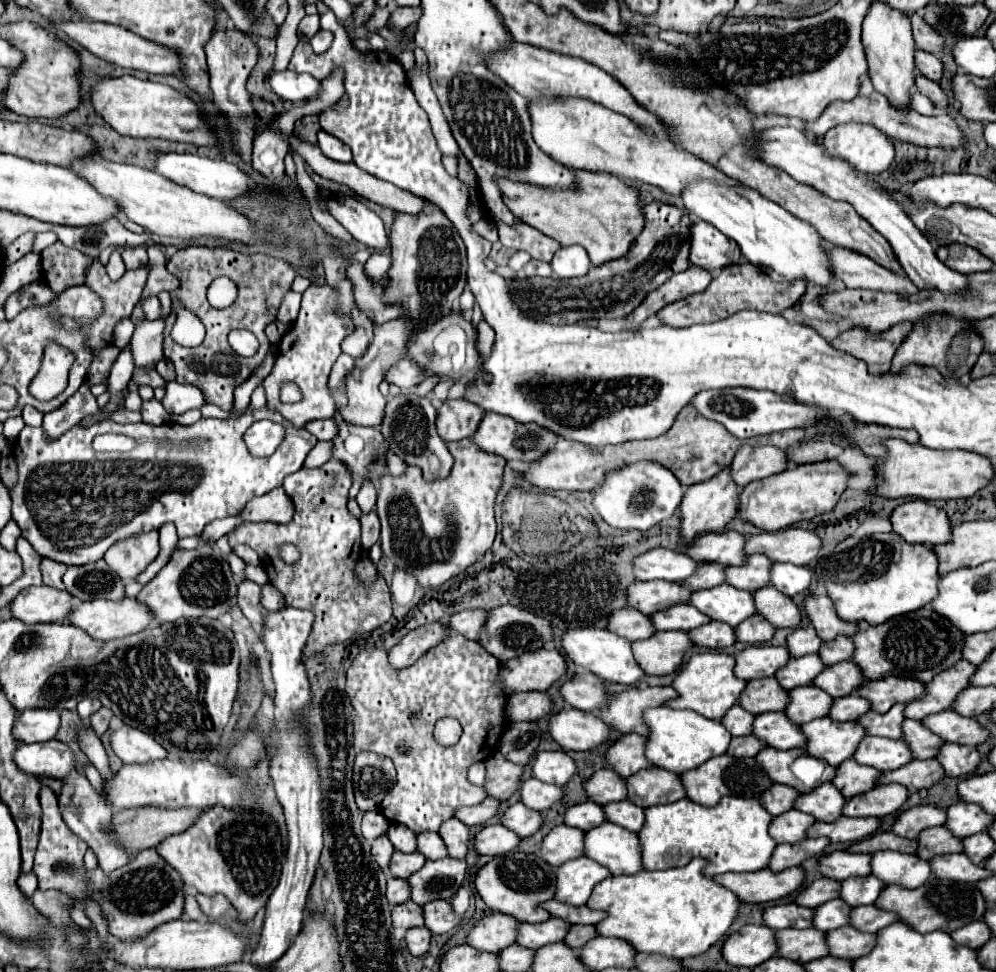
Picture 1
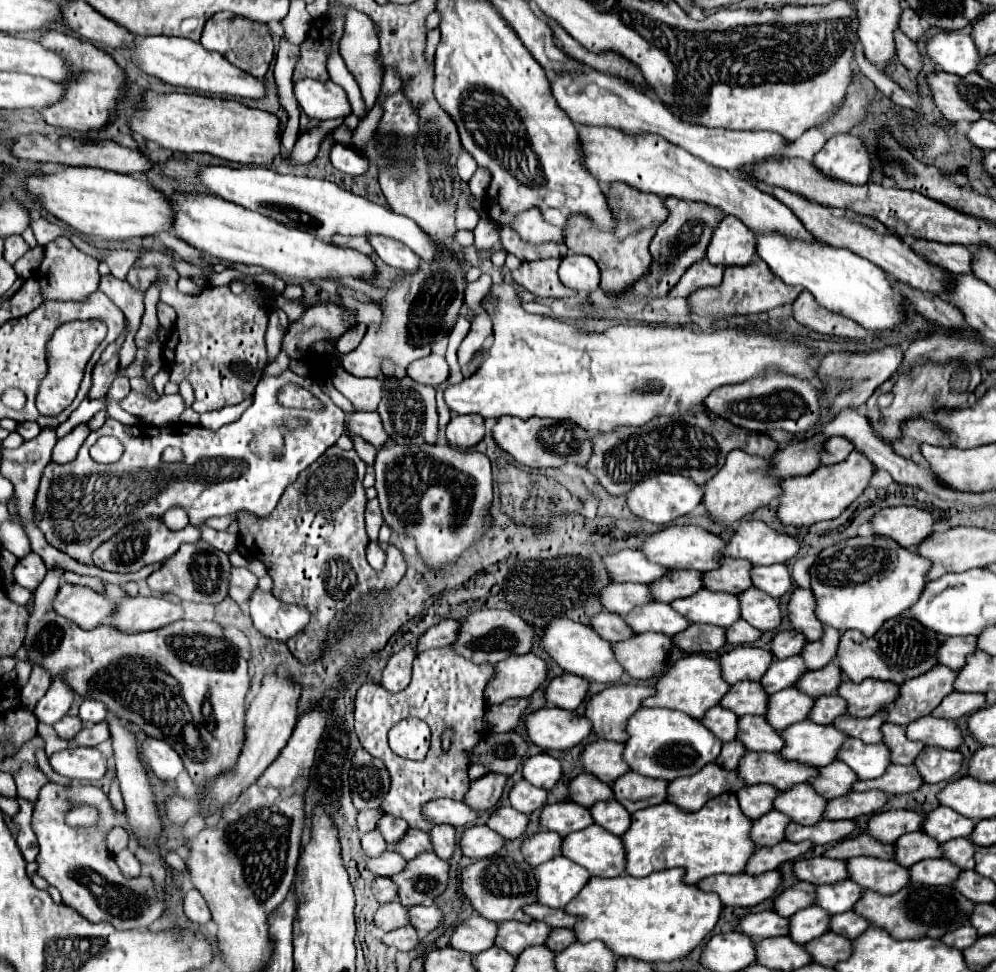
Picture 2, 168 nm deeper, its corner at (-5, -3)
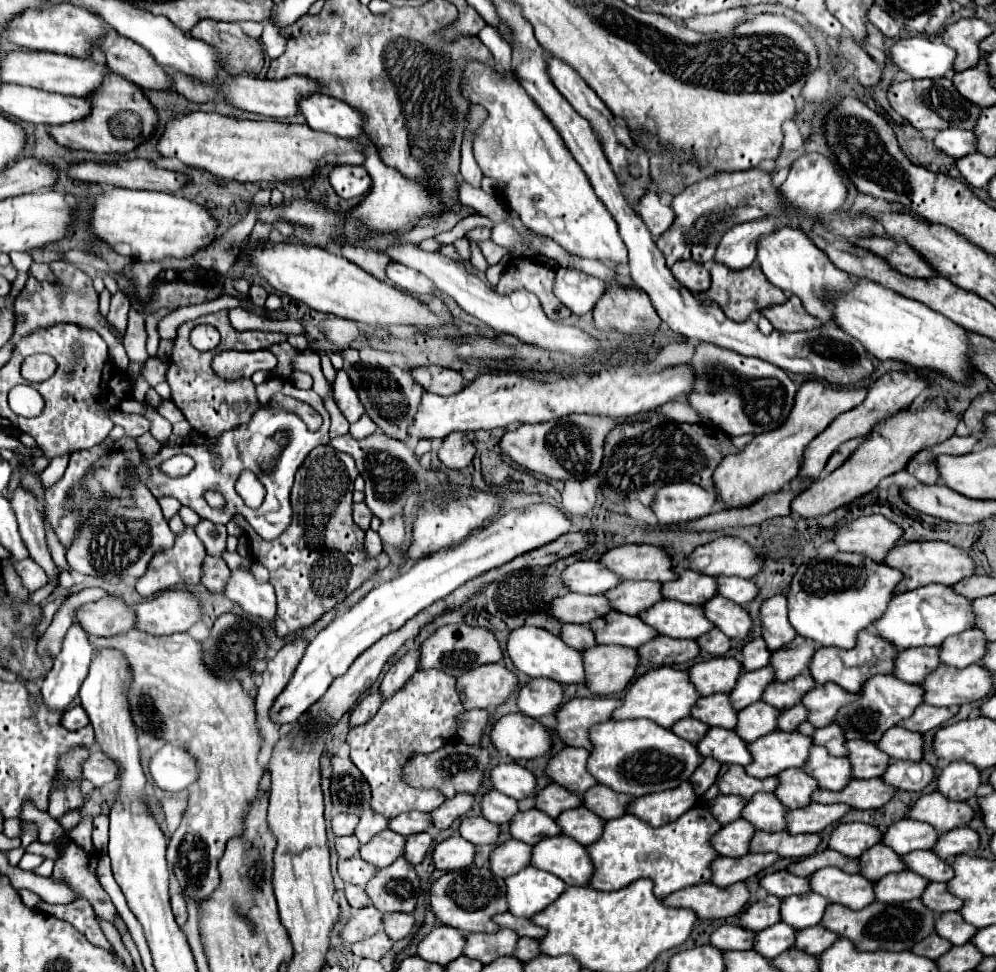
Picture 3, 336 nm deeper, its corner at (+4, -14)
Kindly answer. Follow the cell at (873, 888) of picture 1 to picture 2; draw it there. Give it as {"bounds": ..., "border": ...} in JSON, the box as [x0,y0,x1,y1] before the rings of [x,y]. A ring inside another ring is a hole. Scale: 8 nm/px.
{"bounds":[815,879,865,915],"border":[[[845,879],[843,883],[833,883],[833,885],[817,887],[815,903],[819,907],[823,907],[825,911],[829,911],[831,915],[837,915],[837,913],[851,911],[855,907],[855,903],[861,899],[863,891],[865,889],[859,887],[855,881]]]}

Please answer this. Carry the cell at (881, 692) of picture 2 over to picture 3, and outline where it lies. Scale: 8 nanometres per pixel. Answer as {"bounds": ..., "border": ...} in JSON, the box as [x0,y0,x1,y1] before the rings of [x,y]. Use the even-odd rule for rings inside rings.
{"bounds":[800,682,858,728],"border":[[[826,682],[826,684],[814,686],[814,690],[808,690],[800,698],[800,704],[808,710],[806,722],[810,722],[814,728],[822,728],[834,722],[834,716],[840,706],[854,702],[856,698],[858,696],[842,690],[840,686],[834,686],[834,682]]]}

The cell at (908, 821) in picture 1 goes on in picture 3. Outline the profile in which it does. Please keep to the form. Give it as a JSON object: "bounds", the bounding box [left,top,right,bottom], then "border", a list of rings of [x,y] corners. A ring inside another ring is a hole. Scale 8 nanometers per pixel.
{"bounds":[828,822,882,858],"border":[[[850,822],[850,824],[840,824],[832,830],[828,848],[838,850],[838,852],[846,854],[848,858],[858,858],[864,850],[878,844],[880,838],[882,838],[880,828],[874,828],[870,824]]]}

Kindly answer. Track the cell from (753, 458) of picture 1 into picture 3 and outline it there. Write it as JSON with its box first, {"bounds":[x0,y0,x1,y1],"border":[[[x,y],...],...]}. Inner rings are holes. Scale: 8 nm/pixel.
{"bounds":[800,372,926,478],"border":[[[888,372],[884,374],[882,378],[878,378],[876,382],[870,384],[868,388],[868,396],[862,404],[858,404],[856,408],[844,412],[842,416],[838,416],[822,434],[818,434],[806,448],[804,452],[804,462],[802,462],[802,470],[800,470],[800,476],[806,476],[806,478],[820,478],[820,472],[822,468],[826,466],[830,454],[834,454],[834,450],[846,442],[846,440],[852,440],[852,438],[862,438],[866,434],[870,434],[874,430],[876,424],[880,424],[882,420],[898,414],[900,410],[908,408],[912,404],[912,400],[926,388],[926,380],[924,378],[910,378],[906,372]]]}

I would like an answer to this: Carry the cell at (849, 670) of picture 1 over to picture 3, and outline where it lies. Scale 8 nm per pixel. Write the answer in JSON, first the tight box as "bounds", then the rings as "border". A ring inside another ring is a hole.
{"bounds":[762,672,814,710],"border":[[[804,672],[798,674],[798,678],[792,678],[790,682],[778,682],[778,680],[770,682],[770,686],[762,694],[762,700],[766,700],[766,704],[778,710],[786,710],[798,704],[802,694],[806,694],[810,688],[814,688],[814,680],[810,678],[808,672]]]}

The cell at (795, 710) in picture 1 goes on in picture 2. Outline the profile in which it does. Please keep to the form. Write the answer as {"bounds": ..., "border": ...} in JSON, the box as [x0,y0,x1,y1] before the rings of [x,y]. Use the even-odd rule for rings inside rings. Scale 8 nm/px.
{"bounds":[765,687,815,731],"border":[[[797,687],[783,689],[771,695],[771,703],[765,719],[771,723],[771,727],[775,727],[777,731],[783,731],[793,723],[805,721],[813,705],[815,705],[815,699],[811,695],[805,695]]]}

